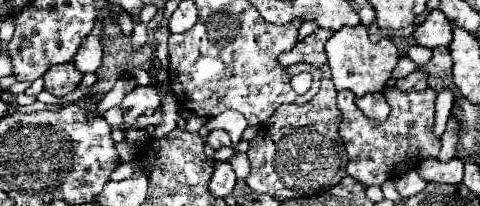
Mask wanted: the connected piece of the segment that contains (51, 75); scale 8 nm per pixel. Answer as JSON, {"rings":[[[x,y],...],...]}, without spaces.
{"rings":[[[67,63],[67,65],[53,65],[47,73],[43,75],[45,79],[45,91],[57,95],[57,97],[63,97],[67,93],[71,93],[77,83],[81,81],[81,73],[75,71],[73,63]]]}

